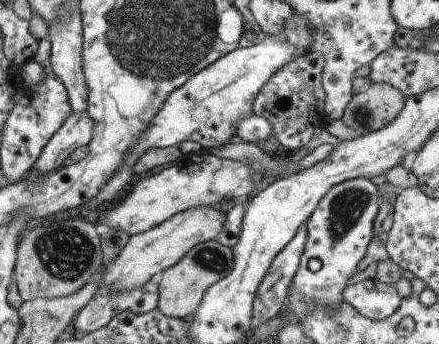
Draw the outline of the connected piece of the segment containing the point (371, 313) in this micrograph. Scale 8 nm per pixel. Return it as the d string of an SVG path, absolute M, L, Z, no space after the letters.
M372 278L350 285L343 296L344 302L371 320L388 319L400 308L403 301L394 284Z

